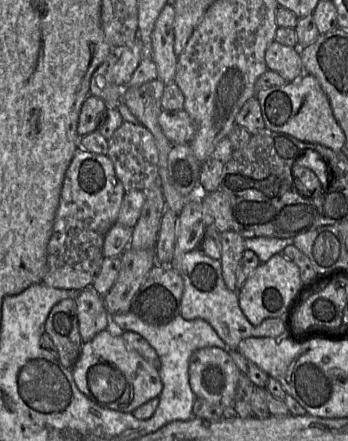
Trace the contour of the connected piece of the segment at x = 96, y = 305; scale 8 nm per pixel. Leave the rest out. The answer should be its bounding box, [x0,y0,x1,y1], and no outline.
[75,286,111,342]

